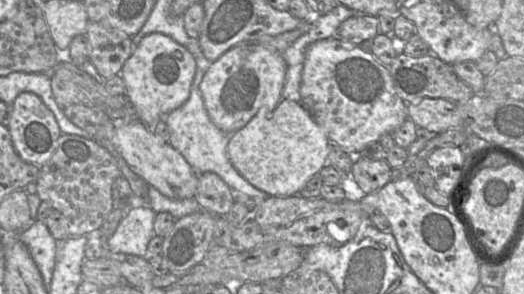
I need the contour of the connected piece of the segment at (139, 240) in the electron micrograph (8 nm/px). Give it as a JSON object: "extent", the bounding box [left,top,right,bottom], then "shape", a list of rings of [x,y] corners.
{"extent":[107,193,156,257],"shape":[[[147,193],[147,203],[138,208],[130,208],[128,214],[121,219],[115,232],[111,237],[108,238],[107,244],[112,252],[123,253],[128,255],[136,255],[138,257],[148,256],[148,244],[150,240],[155,236],[154,233],[154,219],[156,213],[148,205],[148,193]]]}

